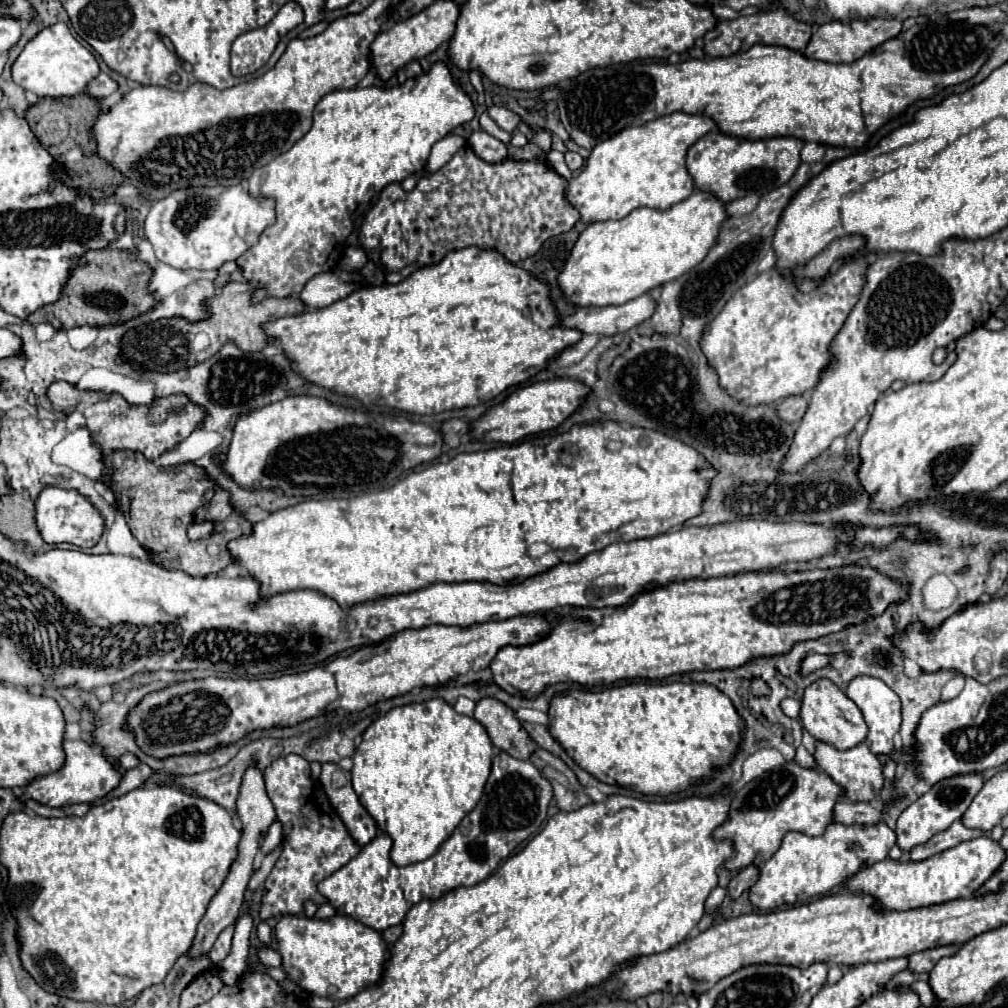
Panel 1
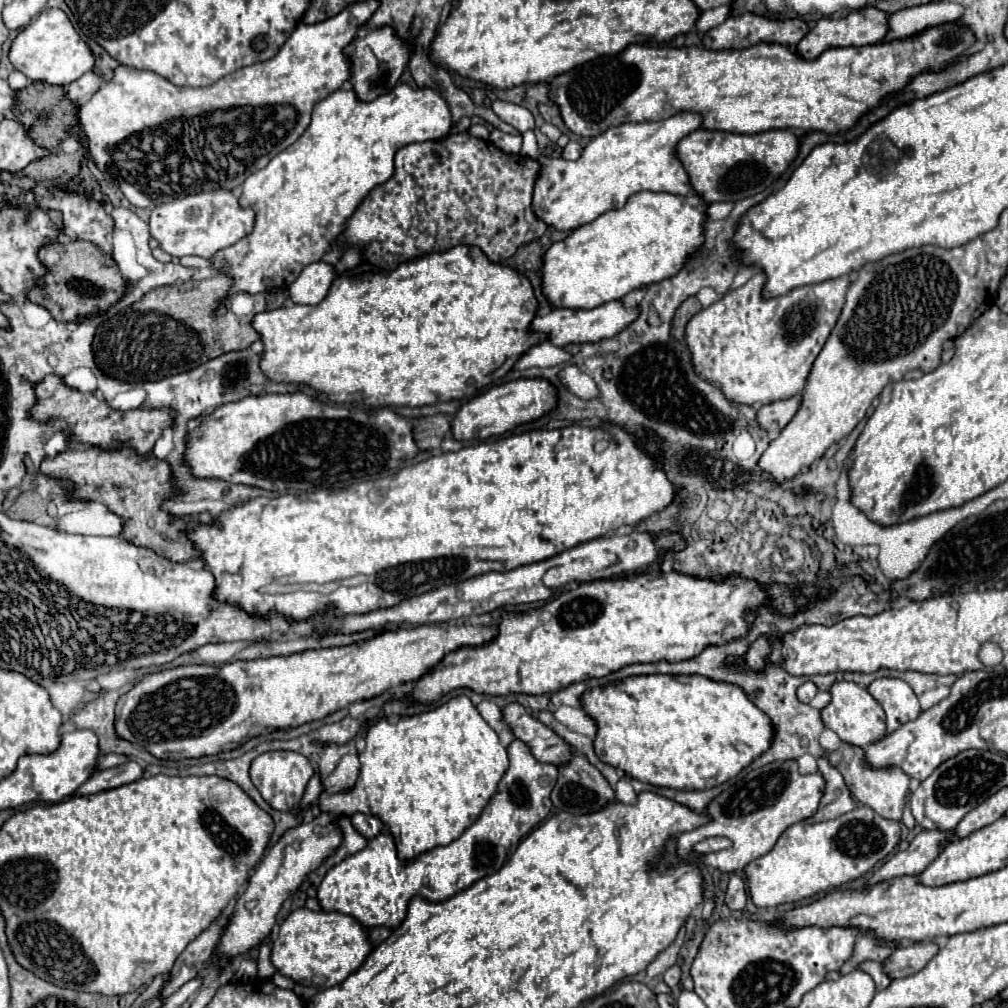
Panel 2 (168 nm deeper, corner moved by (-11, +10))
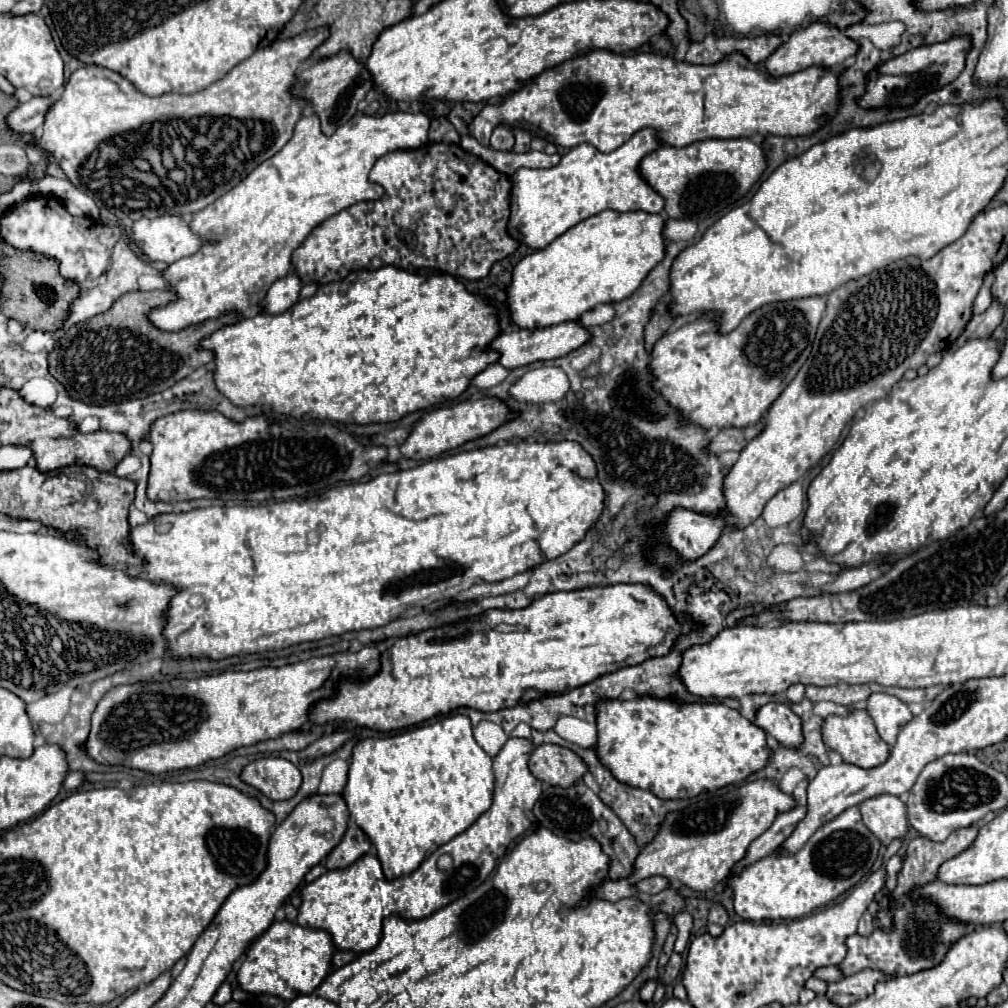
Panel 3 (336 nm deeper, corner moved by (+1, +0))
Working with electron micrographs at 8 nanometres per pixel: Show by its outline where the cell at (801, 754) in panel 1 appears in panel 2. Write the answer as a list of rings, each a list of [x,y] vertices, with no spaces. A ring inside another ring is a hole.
[[[826,757],[818,759],[818,771],[826,781],[826,789],[824,789],[824,795],[820,799],[816,813],[812,817],[804,819],[804,823],[820,823],[820,821],[836,819],[838,815],[848,813],[850,809],[856,807],[856,801],[850,797],[850,791],[844,783],[842,775],[838,773],[838,769],[828,765]]]

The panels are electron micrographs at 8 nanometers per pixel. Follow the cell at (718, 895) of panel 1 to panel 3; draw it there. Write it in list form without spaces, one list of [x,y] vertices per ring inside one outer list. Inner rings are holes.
[[[688,911],[680,913],[674,917],[674,923],[678,927],[678,939],[676,939],[676,945],[674,945],[674,951],[678,953],[684,953],[686,945],[688,945],[688,939],[690,939],[690,929],[692,929],[692,915]]]

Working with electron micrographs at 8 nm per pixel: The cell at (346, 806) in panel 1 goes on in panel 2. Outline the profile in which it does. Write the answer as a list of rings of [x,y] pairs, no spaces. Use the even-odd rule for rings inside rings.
[[[354,813],[350,817],[354,829],[366,837],[366,839],[374,839],[380,831],[382,831],[382,821],[378,821],[378,817],[374,815],[364,815],[364,813]]]

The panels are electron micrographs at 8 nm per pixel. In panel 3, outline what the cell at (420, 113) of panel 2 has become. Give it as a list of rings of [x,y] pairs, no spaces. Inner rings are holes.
[[[396,111],[386,113],[382,117],[356,113],[348,123],[338,127],[334,135],[322,135],[318,115],[304,115],[296,123],[292,139],[274,157],[260,163],[242,183],[238,183],[224,197],[216,199],[212,205],[194,215],[194,219],[190,221],[192,231],[204,239],[216,239],[218,243],[204,245],[198,253],[172,263],[164,271],[164,279],[170,285],[170,289],[178,295],[178,301],[168,303],[162,309],[150,311],[150,321],[162,331],[182,331],[190,325],[216,319],[224,311],[232,309],[250,315],[256,309],[256,305],[266,297],[270,283],[294,271],[292,253],[304,243],[304,239],[310,235],[314,227],[358,201],[382,197],[384,189],[378,183],[370,183],[368,179],[368,173],[376,159],[390,151],[410,151],[422,147],[424,143],[428,143],[428,129],[430,117],[426,113]]]

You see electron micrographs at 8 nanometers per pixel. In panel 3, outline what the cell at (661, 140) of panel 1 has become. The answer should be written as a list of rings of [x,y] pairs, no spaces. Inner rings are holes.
[[[642,129],[630,137],[624,145],[610,153],[598,151],[590,143],[582,143],[570,149],[556,167],[550,169],[528,169],[520,167],[512,177],[512,213],[508,221],[508,233],[526,243],[532,249],[544,249],[554,239],[564,235],[570,227],[580,221],[602,213],[604,209],[626,211],[648,211],[662,213],[664,197],[656,193],[640,177],[640,161],[660,145],[654,129]]]

